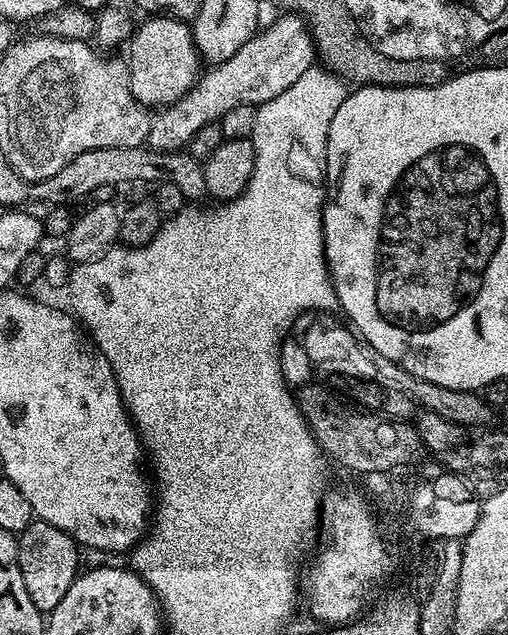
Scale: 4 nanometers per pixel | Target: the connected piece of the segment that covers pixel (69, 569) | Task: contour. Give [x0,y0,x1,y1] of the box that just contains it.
[17,519,81,614]

